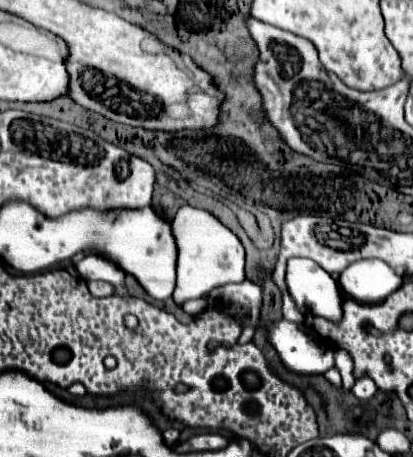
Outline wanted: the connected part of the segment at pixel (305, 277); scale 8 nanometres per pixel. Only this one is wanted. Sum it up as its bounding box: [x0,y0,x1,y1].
[286,257,342,322]

